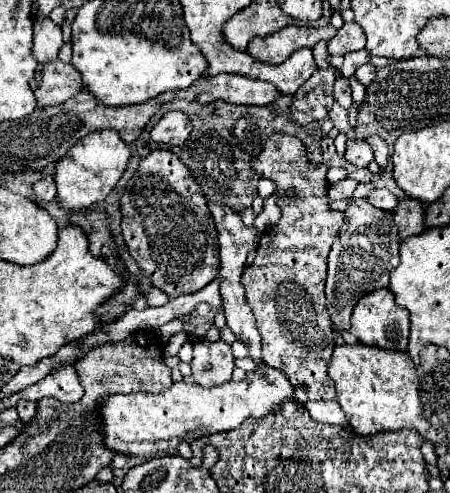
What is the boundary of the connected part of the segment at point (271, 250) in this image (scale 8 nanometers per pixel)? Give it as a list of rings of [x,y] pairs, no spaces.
[[[272,134],[266,140],[264,150],[254,158],[252,168],[270,180],[276,182],[276,190],[284,196],[292,192],[290,198],[280,198],[278,206],[282,210],[282,218],[276,226],[268,228],[258,242],[256,260],[254,264],[246,266],[242,274],[242,286],[246,290],[246,304],[256,316],[256,326],[262,336],[262,358],[268,366],[282,370],[294,388],[304,388],[308,400],[334,400],[334,382],[326,372],[330,362],[336,332],[330,322],[330,312],[326,312],[326,296],[324,296],[324,282],[326,282],[326,256],[332,248],[332,242],[344,224],[342,212],[334,212],[328,208],[328,190],[324,186],[328,168],[324,164],[312,164],[308,160],[308,150],[296,136],[288,134]]]

